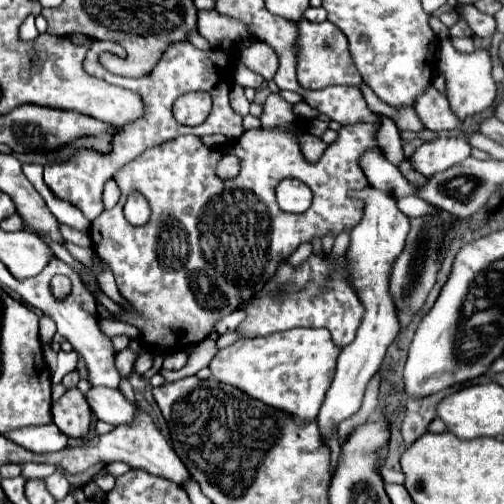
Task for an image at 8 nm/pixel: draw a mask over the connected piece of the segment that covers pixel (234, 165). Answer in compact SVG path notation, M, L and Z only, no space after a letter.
M221 159L217 165L219 177L235 177L239 173L239 159Z

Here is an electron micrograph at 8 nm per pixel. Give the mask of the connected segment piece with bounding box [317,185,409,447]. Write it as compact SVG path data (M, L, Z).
M367 185L367 189L361 189L359 199L363 199L365 203L365 213L359 225L355 225L355 229L351 231L347 259L351 261L349 267L351 267L353 287L357 289L365 305L365 317L357 331L355 341L341 349L341 355L337 361L337 373L333 377L333 383L317 415L321 441L327 447L329 447L335 427L359 411L369 379L381 369L387 347L395 341L399 333L399 321L397 321L397 313L389 295L387 281L389 281L391 261L395 261L395 257L401 253L405 245L405 237L409 233L409 217L397 209L395 199L391 199L381 189L375 189L373 185Z

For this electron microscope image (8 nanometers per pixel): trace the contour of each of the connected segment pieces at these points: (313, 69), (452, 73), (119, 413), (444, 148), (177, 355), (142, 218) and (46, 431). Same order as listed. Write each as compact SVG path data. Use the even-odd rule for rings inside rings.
M307 19L297 21L297 81L305 89L323 89L329 85L361 85L361 75L355 69L349 49L347 37L329 21L311 23Z
M445 39L439 43L439 49L437 49L437 67L447 77L447 99L451 103L451 111L459 119L465 119L467 115L479 113L479 111L493 105L495 95L497 95L497 87L495 87L495 81L491 77L491 55L489 55L489 51L475 49L473 53L465 55L465 53L455 51L451 41Z
M91 387L87 393L87 403L91 405L97 419L109 425L131 425L131 421L135 421L137 407L127 401L119 389Z
M439 137L435 141L423 143L409 161L417 173L421 173L423 177L433 177L435 173L443 173L451 165L461 163L469 155L471 147L465 139Z
M173 351L165 357L163 361L163 369L181 369L187 361L187 355L183 351Z
M137 195L137 199L129 197L129 201L131 201L131 215L125 215L125 219L131 225L147 223L147 219L149 219L149 205L147 205L147 201L141 195Z
M55 423L49 425L31 425L31 427L21 427L15 431L5 433L11 441L17 445L33 451L33 453L49 453L49 451L59 451L67 445L69 437L59 431Z

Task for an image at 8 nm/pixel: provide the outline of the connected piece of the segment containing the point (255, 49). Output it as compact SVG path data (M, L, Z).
M251 43L241 51L241 61L253 73L259 73L265 81L271 81L277 71L277 55L265 43Z

